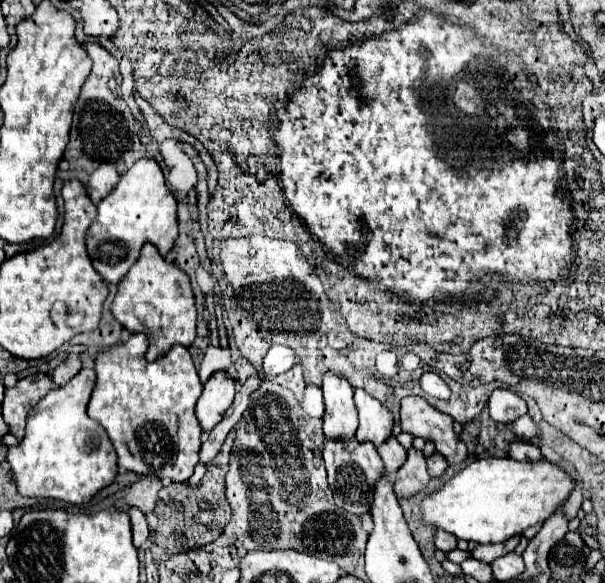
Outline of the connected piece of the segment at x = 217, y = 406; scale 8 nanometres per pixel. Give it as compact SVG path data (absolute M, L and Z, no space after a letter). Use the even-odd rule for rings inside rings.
M217 371L205 383L205 389L195 407L195 415L205 433L209 433L213 427L221 423L221 417L233 403L233 397L235 397L235 383L227 373Z

